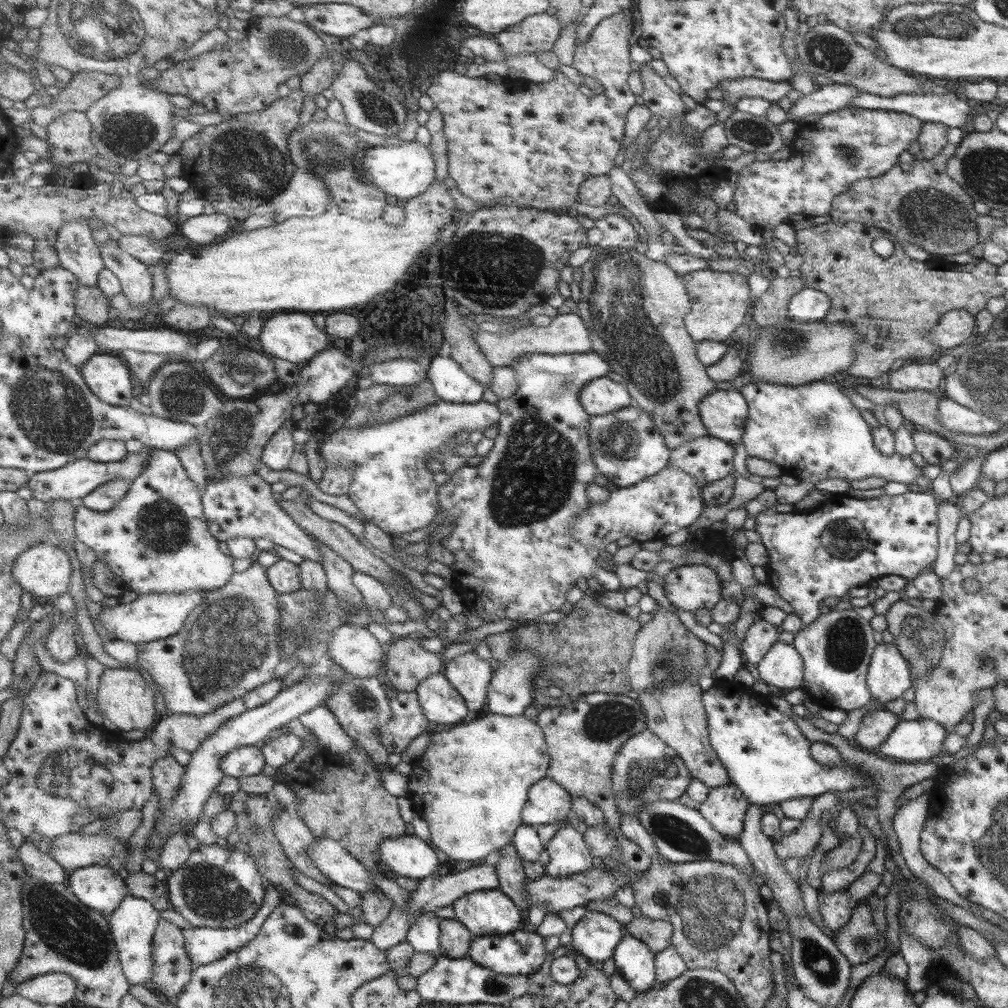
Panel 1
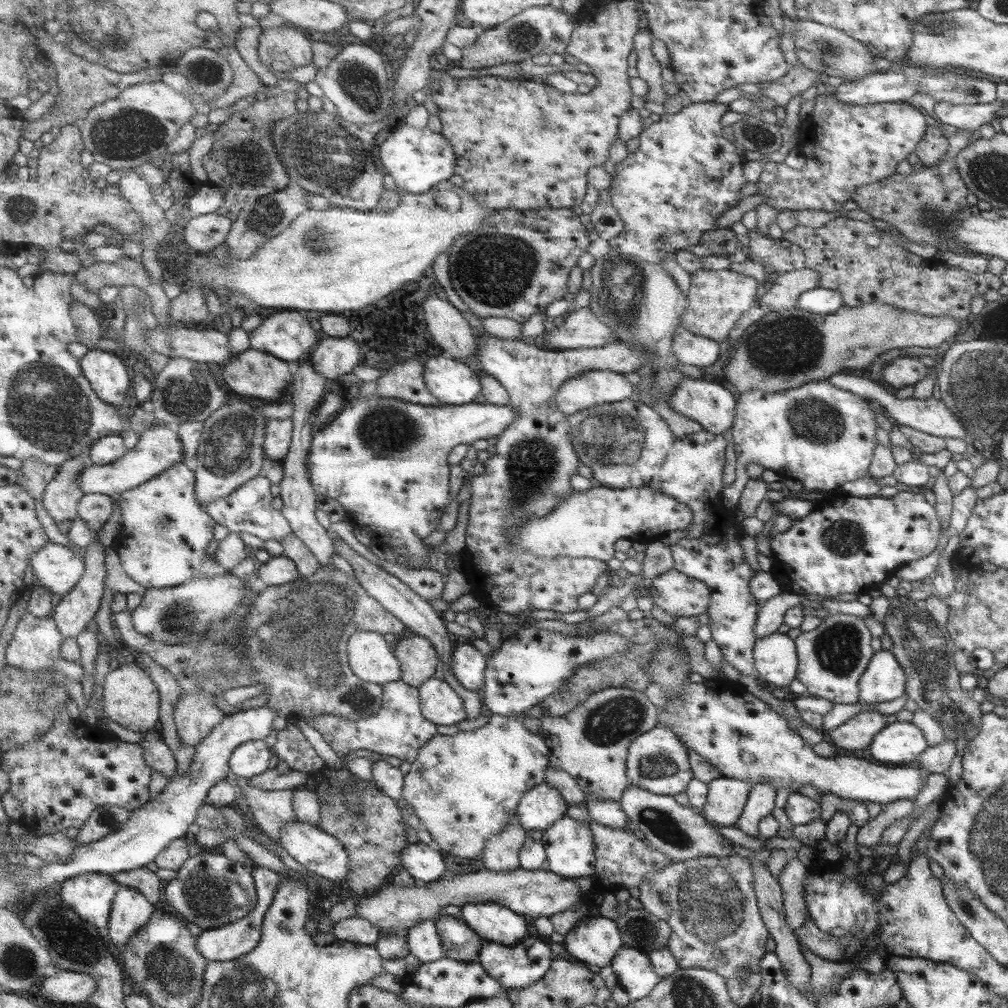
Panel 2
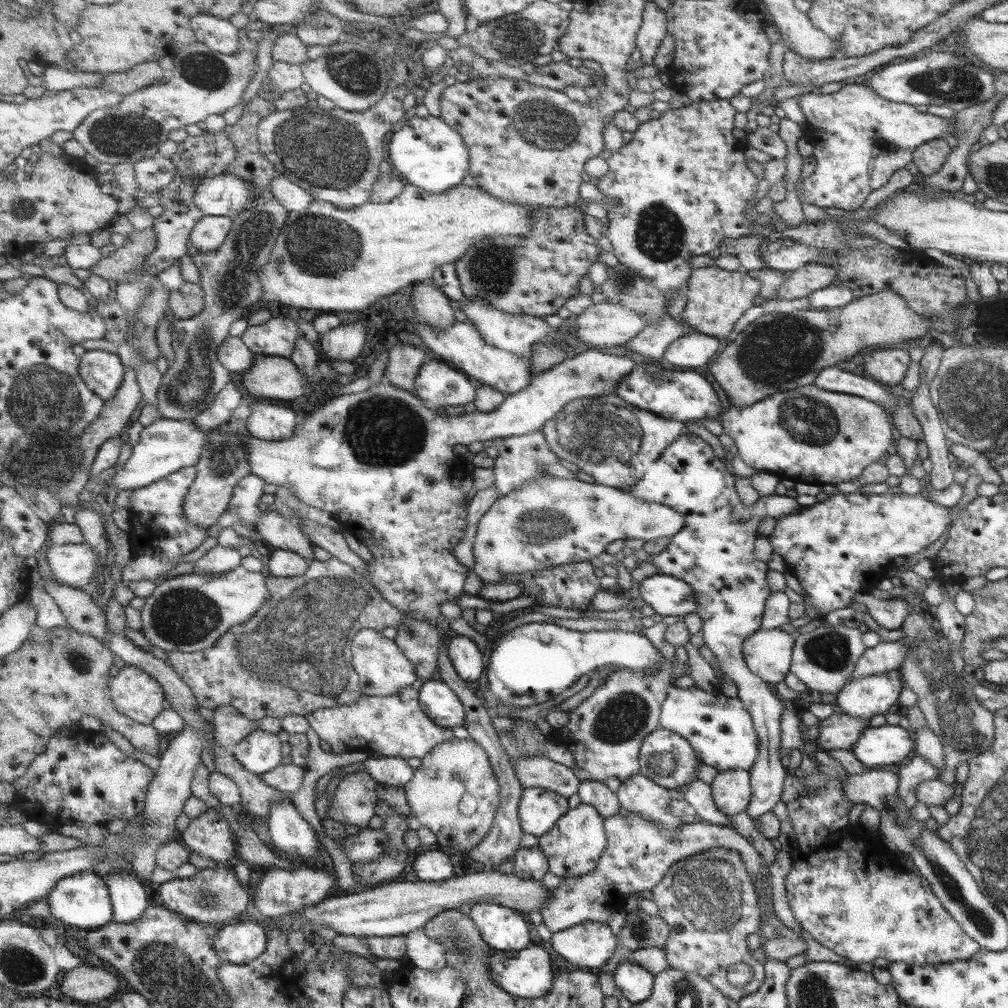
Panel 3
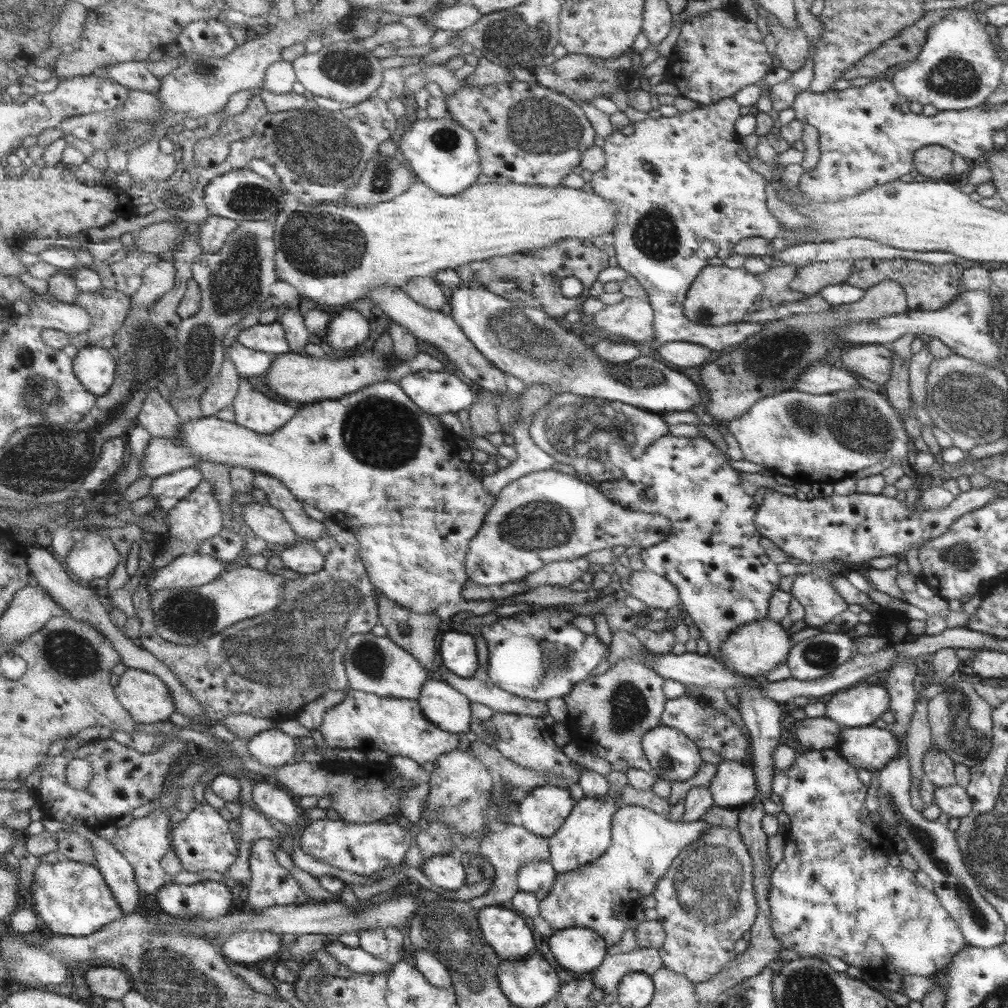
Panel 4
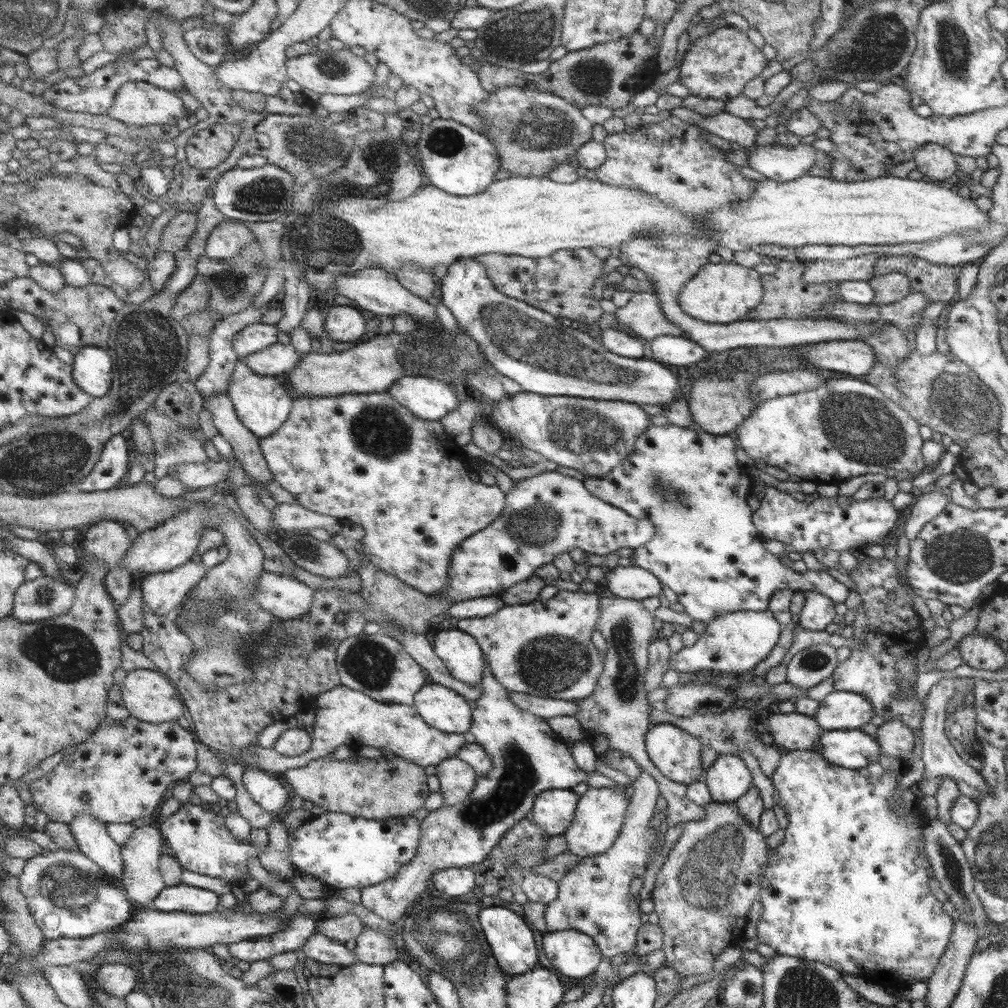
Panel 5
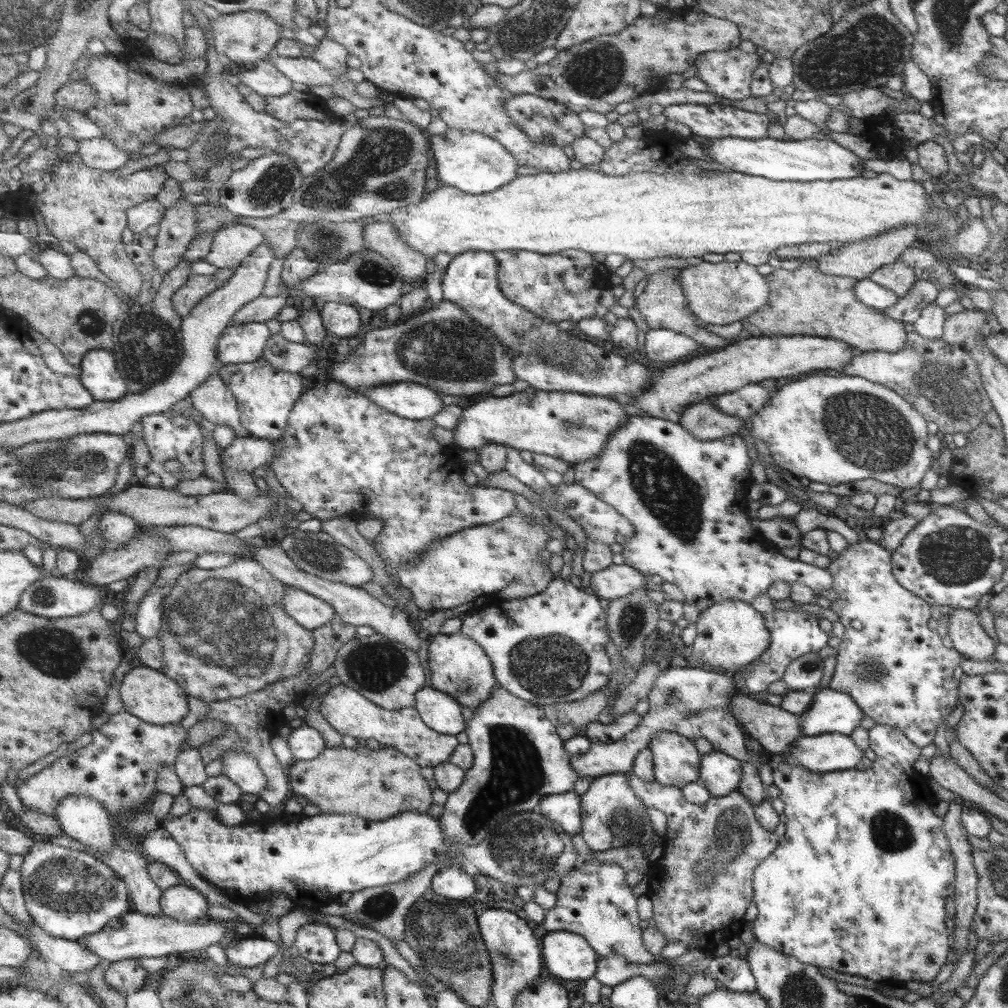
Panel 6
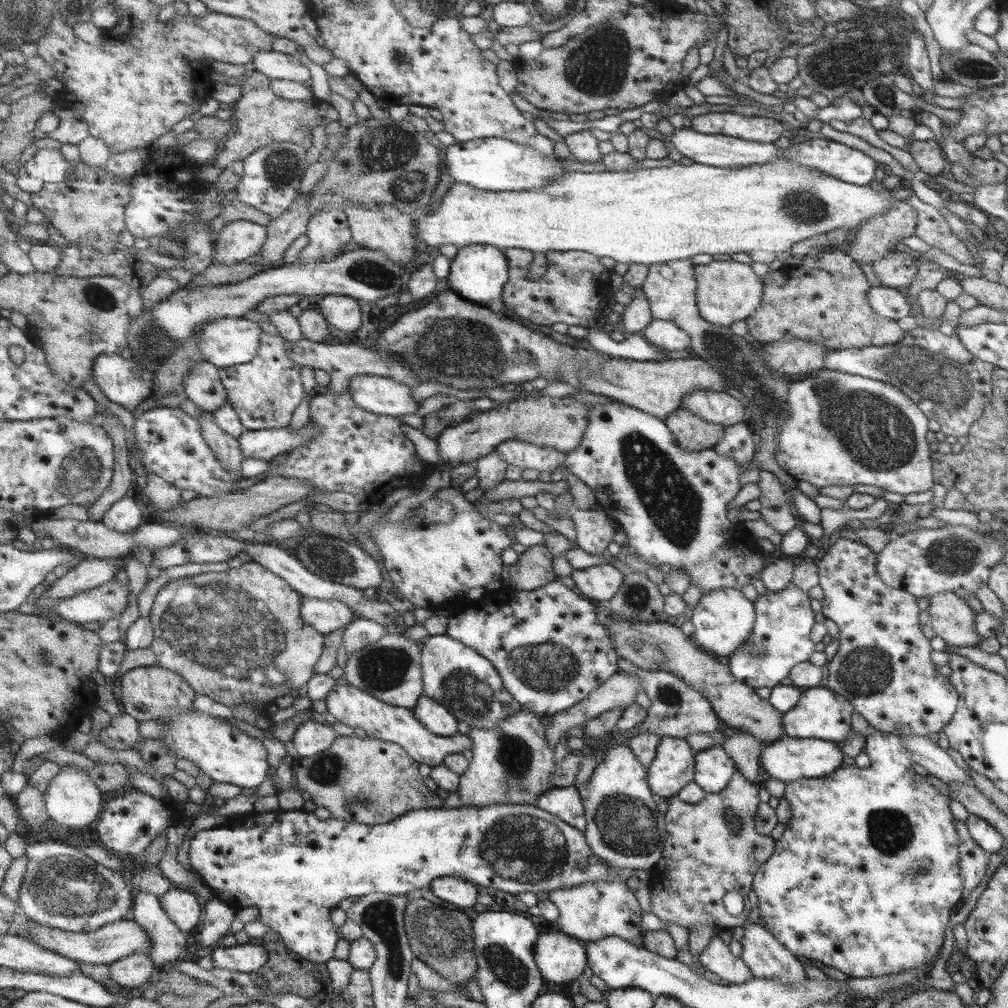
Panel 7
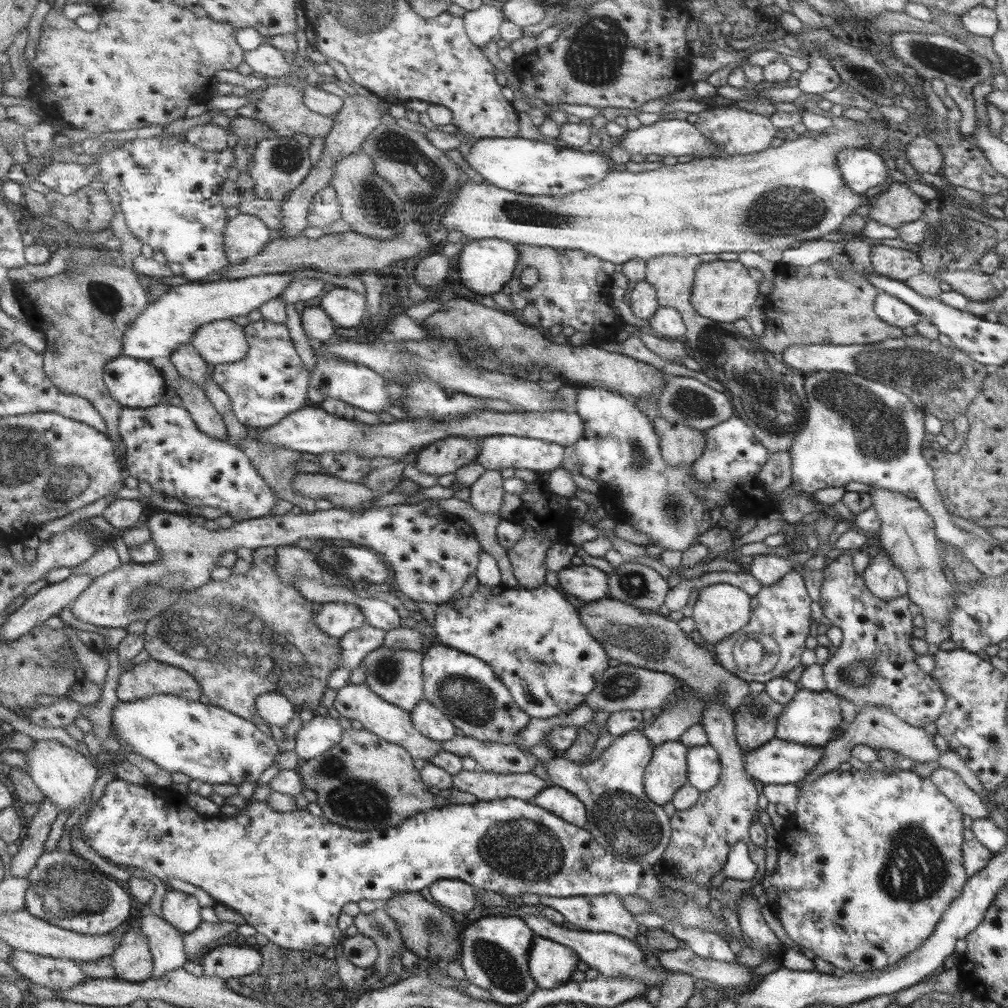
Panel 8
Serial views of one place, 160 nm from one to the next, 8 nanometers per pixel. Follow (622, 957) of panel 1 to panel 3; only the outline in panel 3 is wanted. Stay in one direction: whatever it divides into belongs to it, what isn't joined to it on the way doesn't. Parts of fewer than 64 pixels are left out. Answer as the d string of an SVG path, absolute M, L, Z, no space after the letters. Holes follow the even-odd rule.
M622 959L613 976L618 990L633 1004L648 1001L653 994L656 976L646 971L646 968L636 965L632 960Z

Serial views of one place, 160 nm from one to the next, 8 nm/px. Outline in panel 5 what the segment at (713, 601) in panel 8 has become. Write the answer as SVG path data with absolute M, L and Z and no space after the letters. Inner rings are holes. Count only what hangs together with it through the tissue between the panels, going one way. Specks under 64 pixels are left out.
M769 609L738 611L717 616L707 624L698 641L692 646L684 647L677 655L671 655L669 668L676 670L680 675L698 670L716 670L720 673L733 672L743 677L766 660L777 647L782 627Z

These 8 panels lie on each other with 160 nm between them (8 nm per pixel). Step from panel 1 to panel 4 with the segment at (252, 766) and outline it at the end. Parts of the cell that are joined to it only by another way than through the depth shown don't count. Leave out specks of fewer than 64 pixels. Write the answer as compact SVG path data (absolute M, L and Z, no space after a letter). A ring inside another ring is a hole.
M278 728L252 737L249 747L254 756L264 764L282 767L294 762L300 752L299 742L300 738L290 736Z

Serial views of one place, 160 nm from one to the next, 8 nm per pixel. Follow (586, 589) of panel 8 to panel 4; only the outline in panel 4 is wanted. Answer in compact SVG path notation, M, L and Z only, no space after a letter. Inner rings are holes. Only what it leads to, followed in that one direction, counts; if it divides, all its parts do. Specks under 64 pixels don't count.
M641 569L633 571L623 579L620 584L630 596L642 600L649 609L662 609L667 611L680 602L677 587L654 571Z

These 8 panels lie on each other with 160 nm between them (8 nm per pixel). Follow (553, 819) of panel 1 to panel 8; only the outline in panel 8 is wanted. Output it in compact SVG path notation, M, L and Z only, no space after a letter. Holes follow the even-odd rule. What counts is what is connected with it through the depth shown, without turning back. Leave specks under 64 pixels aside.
M554 784L544 789L534 798L534 802L554 811L554 814L574 823L575 826L585 828L588 825L588 811L585 809L585 803L577 795L561 786Z

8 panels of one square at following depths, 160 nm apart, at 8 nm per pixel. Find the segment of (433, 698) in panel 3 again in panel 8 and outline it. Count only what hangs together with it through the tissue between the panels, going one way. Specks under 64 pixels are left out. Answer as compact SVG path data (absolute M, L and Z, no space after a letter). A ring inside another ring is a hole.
M425 699L413 710L413 721L428 738L438 742L454 740L458 727L433 702Z

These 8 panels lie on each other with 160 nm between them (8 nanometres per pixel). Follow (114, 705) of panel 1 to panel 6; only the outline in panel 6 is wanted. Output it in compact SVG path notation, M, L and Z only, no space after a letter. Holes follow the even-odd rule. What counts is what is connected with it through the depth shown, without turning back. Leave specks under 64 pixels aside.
M140 665L128 673L122 682L120 693L128 712L158 726L180 724L190 714L189 692L181 685L181 682L178 682L178 679L173 679L164 671Z

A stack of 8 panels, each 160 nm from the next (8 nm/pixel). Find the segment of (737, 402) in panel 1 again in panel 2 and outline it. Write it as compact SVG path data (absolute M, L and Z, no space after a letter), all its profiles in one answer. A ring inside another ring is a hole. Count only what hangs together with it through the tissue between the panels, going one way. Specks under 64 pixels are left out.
M686 378L670 396L672 411L696 423L706 432L721 435L732 429L737 413L736 398L720 384Z

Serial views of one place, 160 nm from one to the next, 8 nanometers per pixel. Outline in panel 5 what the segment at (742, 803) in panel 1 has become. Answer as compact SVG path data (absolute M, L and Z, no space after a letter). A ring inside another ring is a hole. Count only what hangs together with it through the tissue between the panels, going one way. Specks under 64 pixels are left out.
M718 755L707 768L705 783L712 800L735 803L752 785L750 771L738 755Z

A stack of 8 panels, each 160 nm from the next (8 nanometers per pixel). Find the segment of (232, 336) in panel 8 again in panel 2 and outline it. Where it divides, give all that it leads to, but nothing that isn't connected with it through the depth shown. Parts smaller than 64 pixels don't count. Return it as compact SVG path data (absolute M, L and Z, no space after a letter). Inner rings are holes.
M278 312L276 316L267 318L250 333L251 349L272 354L292 365L298 365L300 358L310 355L319 346L323 334L312 328L310 321L306 320L300 312Z

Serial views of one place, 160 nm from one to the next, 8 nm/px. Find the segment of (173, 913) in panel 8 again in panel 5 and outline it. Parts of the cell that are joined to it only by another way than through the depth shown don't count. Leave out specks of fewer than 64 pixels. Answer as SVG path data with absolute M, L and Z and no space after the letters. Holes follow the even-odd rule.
M180 884L165 888L154 908L170 913L210 914L220 908L220 897L212 890Z

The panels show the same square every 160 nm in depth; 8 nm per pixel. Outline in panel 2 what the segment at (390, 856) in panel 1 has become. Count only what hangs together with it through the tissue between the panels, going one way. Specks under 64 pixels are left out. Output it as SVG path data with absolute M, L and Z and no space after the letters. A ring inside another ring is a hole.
M423 843L410 844L404 850L404 868L414 877L417 883L428 884L442 880L448 872L448 864L435 845Z

